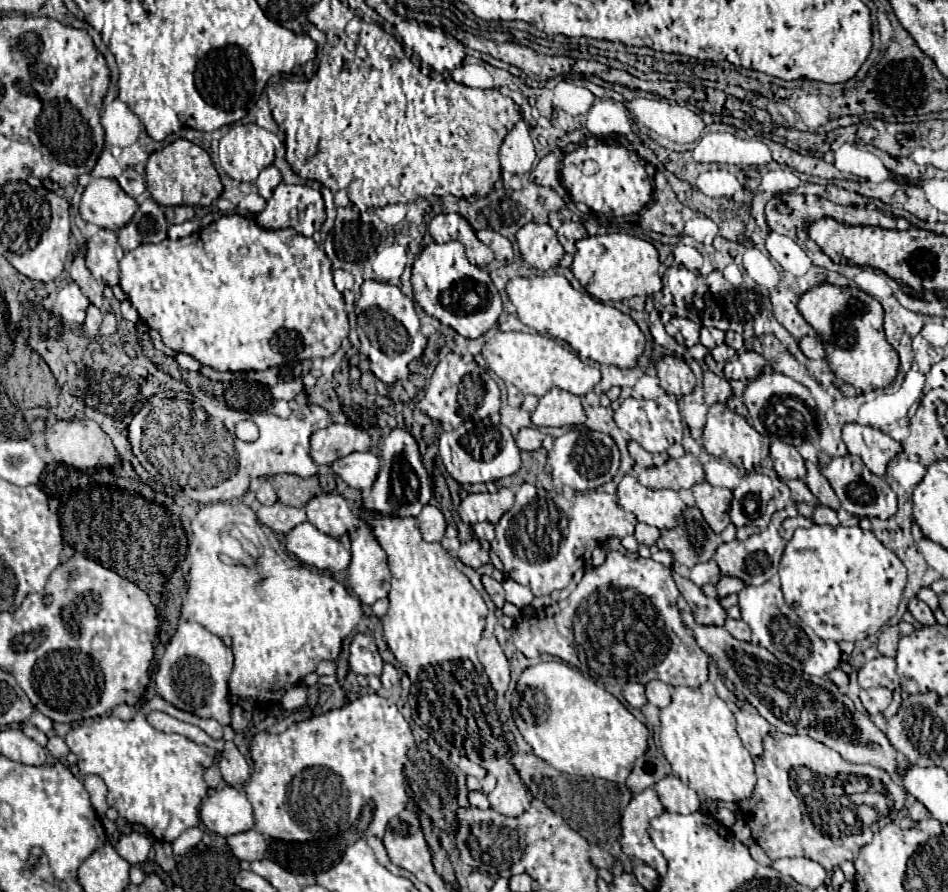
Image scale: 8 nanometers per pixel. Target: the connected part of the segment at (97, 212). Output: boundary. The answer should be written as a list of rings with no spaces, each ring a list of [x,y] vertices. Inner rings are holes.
[[[112,178],[92,180],[80,200],[80,216],[90,224],[108,230],[120,230],[126,226],[136,210],[136,200],[130,198]]]

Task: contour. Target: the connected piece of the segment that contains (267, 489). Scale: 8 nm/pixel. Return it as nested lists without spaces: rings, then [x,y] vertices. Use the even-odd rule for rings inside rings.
[[[264,480],[256,492],[256,498],[262,502],[262,504],[274,504],[278,498],[276,498],[276,492],[272,488],[272,484],[268,480]]]

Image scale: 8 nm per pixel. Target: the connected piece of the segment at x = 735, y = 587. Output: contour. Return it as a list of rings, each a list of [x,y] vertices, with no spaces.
[[[722,576],[716,584],[716,590],[719,598],[726,597],[733,593],[739,593],[744,587],[744,582],[730,576]]]

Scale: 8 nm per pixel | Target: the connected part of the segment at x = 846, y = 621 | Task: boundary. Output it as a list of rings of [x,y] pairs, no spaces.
[[[818,526],[812,528],[798,528],[792,540],[786,544],[784,554],[778,562],[778,574],[782,580],[784,600],[794,612],[800,616],[804,624],[808,624],[822,640],[864,640],[870,634],[876,634],[898,610],[904,582],[906,582],[906,568],[898,560],[898,556],[888,550],[872,530],[862,530],[860,526],[846,528],[846,526]]]

